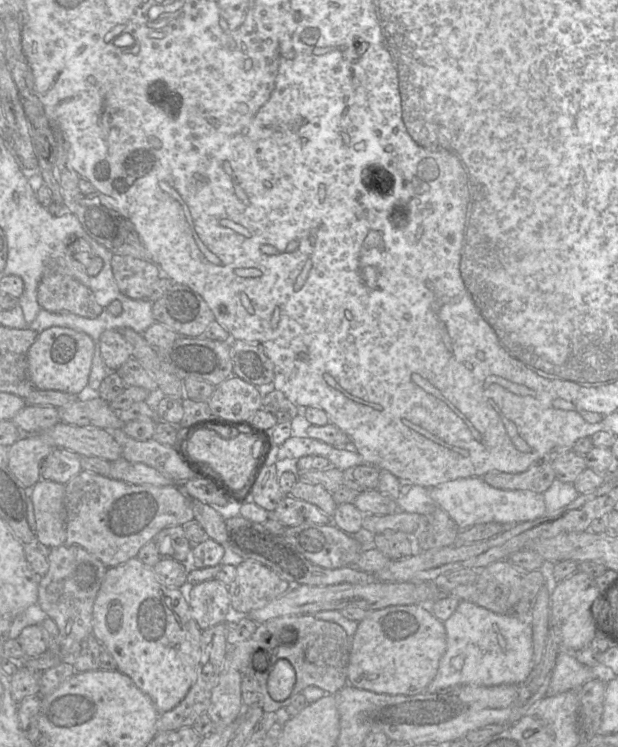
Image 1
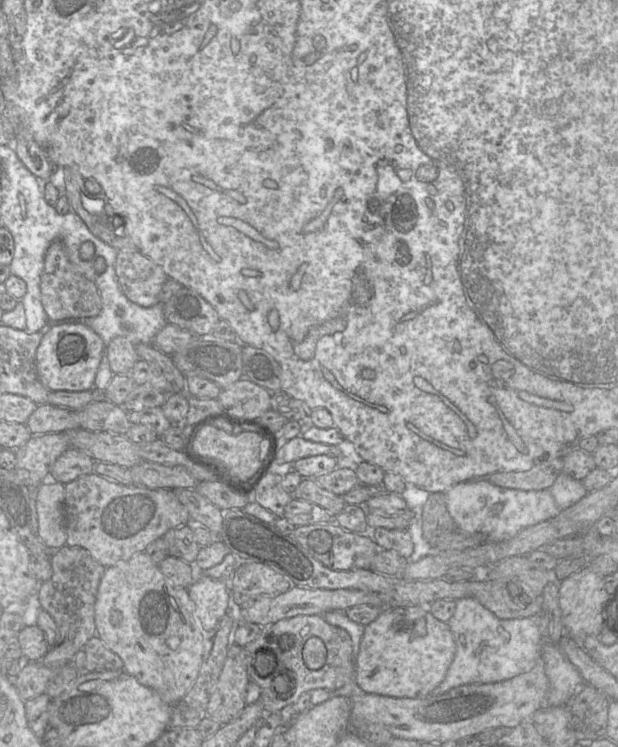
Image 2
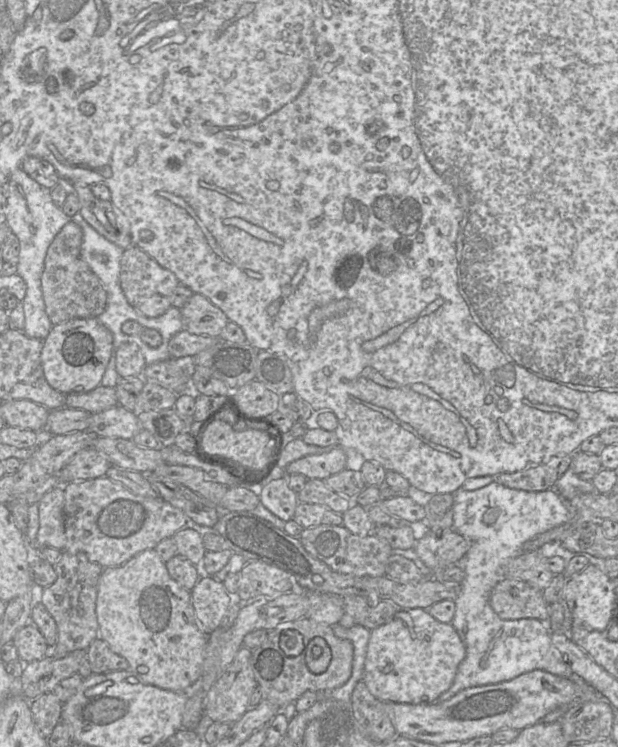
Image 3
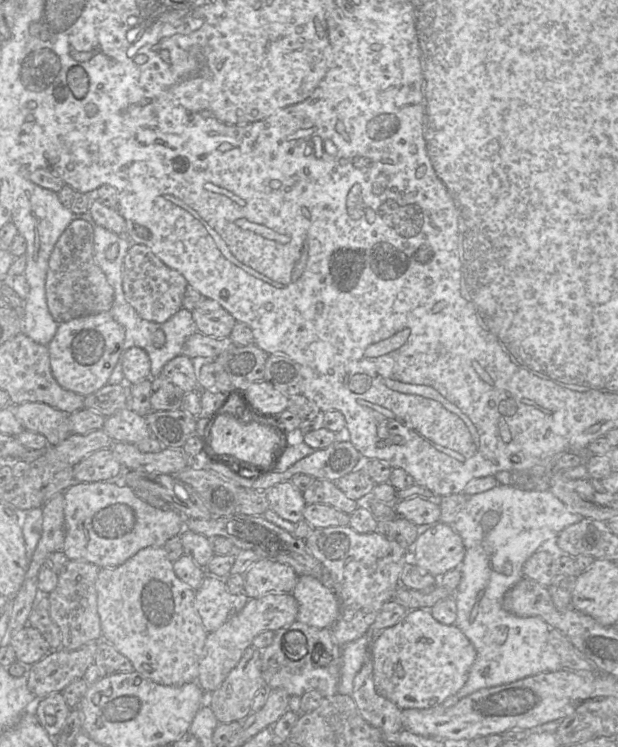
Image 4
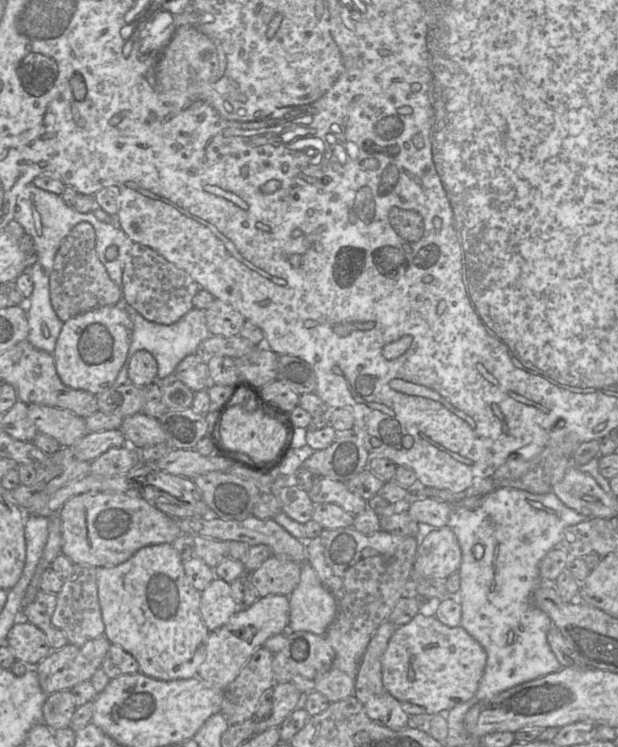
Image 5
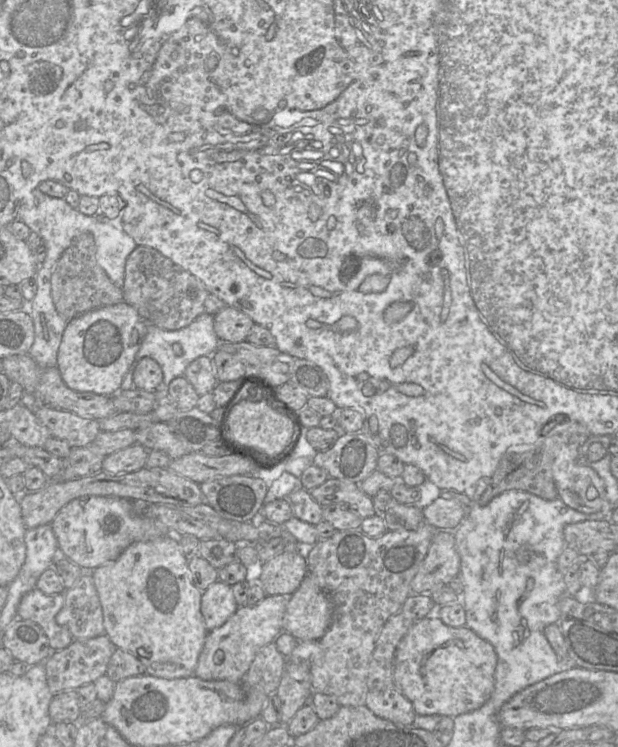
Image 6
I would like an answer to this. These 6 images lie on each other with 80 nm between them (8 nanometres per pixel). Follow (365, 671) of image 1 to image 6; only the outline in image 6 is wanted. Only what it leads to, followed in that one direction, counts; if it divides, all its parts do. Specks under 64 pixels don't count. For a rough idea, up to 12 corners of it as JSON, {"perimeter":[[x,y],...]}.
{"perimeter":[[415,622],[394,682],[418,715],[492,695],[498,657],[467,626]]}

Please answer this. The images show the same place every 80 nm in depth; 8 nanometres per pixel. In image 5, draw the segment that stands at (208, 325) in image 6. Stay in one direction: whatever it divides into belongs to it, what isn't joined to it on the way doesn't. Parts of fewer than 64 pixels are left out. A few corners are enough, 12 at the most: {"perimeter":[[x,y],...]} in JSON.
{"perimeter":[[129,309],[133,322],[127,360],[114,386],[129,382],[139,350],[158,364],[157,380],[174,374],[210,336],[204,310],[157,324]]}

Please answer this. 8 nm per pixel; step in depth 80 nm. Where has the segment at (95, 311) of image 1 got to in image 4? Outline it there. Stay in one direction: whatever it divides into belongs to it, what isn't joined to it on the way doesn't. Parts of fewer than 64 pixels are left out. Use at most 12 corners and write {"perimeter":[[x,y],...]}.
{"perimeter":[[77,219],[51,253],[45,291],[58,324],[109,312],[114,290]]}

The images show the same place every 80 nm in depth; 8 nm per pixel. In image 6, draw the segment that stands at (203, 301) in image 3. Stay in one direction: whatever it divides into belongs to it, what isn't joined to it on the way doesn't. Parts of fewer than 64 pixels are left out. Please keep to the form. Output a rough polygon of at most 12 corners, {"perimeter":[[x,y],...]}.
{"perimeter":[[227,305],[214,315],[221,342],[246,341],[254,323]]}

